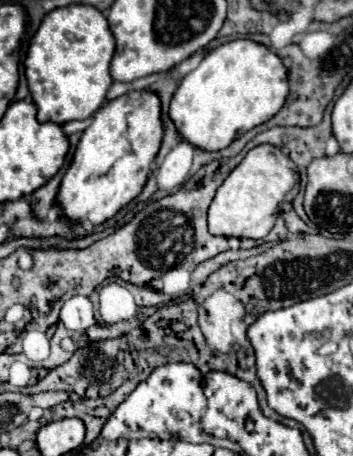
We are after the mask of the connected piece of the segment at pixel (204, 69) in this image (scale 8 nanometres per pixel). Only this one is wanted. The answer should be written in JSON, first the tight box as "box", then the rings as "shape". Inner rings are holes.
{"box":[170,38,288,150],"shape":[[[238,38],[214,48],[196,70],[184,76],[170,102],[170,118],[194,146],[222,150],[236,136],[270,120],[284,106],[288,90],[284,60],[260,42]]]}

